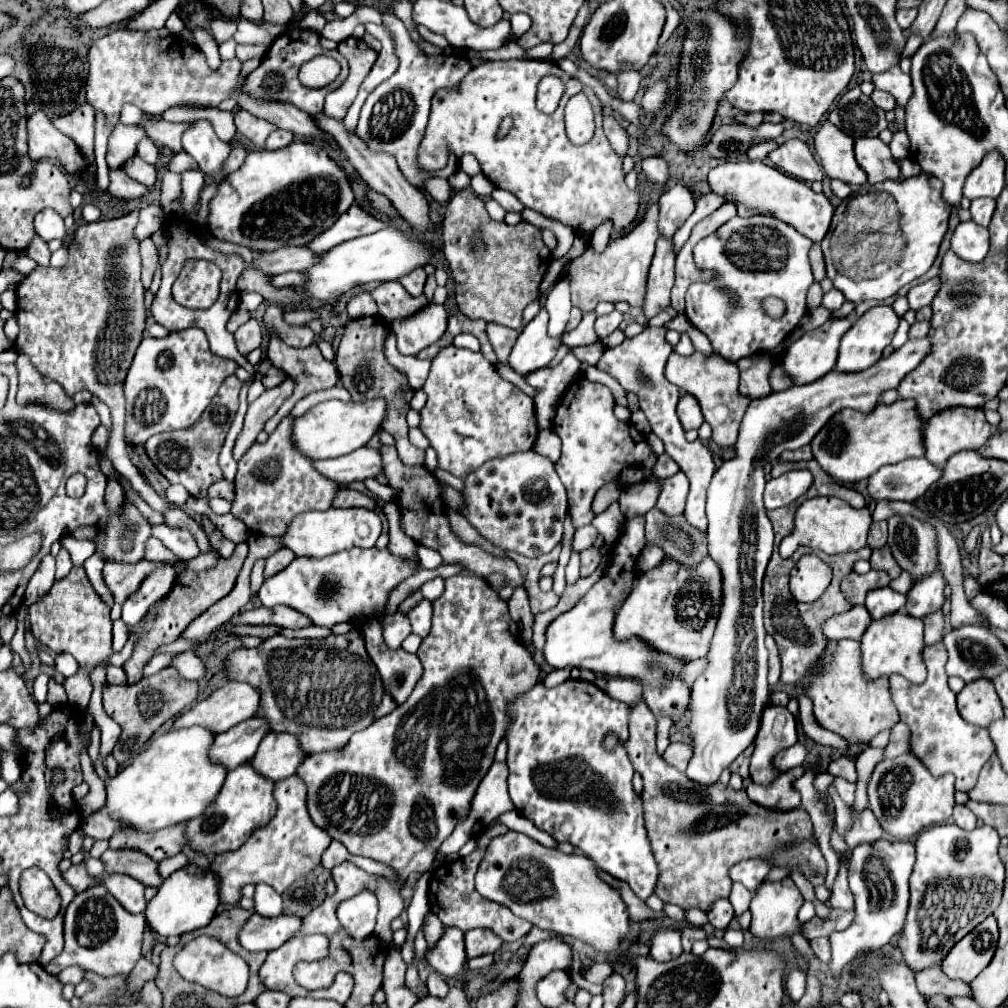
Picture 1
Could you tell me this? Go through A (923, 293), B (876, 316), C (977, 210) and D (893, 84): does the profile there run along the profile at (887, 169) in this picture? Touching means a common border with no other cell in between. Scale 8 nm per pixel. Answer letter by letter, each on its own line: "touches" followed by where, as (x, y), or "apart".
A: apart
B: apart
C: apart
D: apart

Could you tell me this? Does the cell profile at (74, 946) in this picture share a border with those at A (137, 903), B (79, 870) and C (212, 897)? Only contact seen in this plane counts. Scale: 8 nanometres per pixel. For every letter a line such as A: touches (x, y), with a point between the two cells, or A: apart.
A: touches (119, 902)
B: touches (89, 887)
C: touches (145, 921)

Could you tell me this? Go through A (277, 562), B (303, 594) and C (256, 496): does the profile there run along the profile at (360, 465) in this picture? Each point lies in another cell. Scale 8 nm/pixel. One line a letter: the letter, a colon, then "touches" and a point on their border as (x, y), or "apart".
A: apart
B: apart
C: touches (325, 477)

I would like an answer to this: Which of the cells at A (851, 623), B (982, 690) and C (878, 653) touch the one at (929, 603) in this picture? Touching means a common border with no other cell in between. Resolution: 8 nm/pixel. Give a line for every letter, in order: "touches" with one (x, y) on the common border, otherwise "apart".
A: apart
B: apart
C: touches (913, 616)

